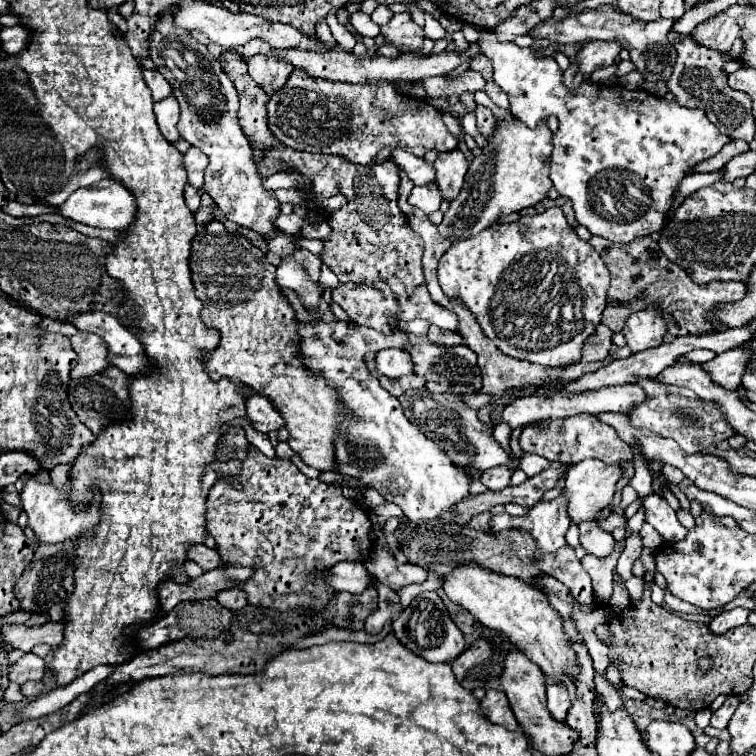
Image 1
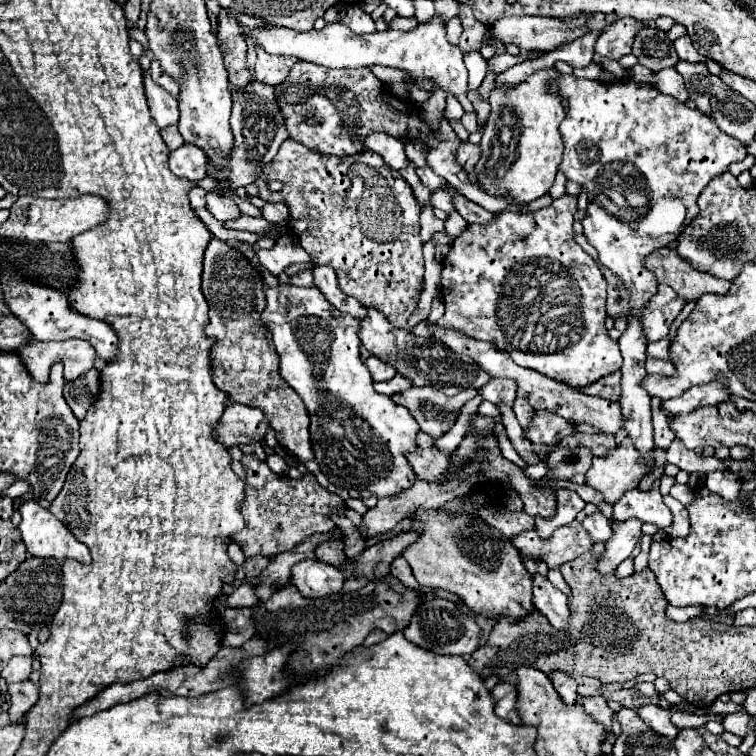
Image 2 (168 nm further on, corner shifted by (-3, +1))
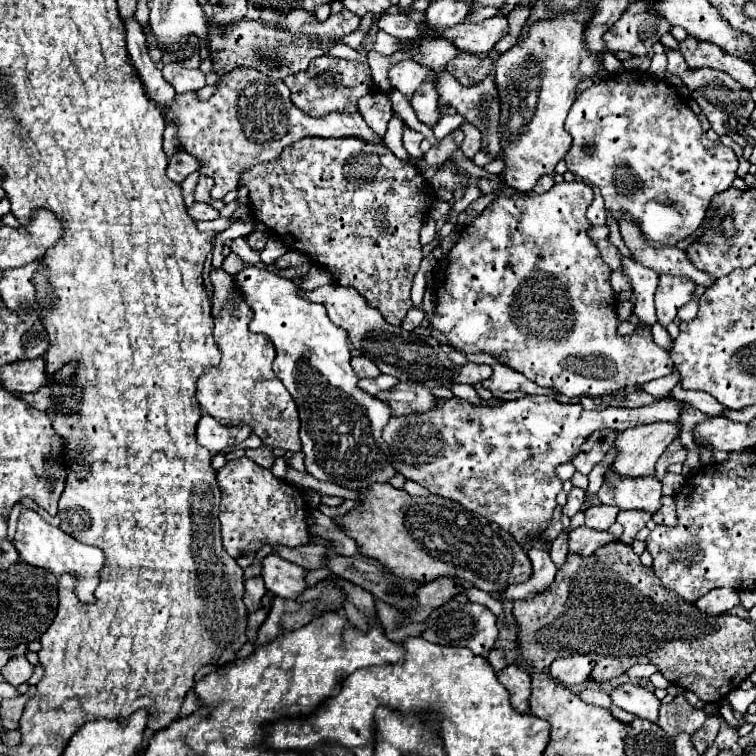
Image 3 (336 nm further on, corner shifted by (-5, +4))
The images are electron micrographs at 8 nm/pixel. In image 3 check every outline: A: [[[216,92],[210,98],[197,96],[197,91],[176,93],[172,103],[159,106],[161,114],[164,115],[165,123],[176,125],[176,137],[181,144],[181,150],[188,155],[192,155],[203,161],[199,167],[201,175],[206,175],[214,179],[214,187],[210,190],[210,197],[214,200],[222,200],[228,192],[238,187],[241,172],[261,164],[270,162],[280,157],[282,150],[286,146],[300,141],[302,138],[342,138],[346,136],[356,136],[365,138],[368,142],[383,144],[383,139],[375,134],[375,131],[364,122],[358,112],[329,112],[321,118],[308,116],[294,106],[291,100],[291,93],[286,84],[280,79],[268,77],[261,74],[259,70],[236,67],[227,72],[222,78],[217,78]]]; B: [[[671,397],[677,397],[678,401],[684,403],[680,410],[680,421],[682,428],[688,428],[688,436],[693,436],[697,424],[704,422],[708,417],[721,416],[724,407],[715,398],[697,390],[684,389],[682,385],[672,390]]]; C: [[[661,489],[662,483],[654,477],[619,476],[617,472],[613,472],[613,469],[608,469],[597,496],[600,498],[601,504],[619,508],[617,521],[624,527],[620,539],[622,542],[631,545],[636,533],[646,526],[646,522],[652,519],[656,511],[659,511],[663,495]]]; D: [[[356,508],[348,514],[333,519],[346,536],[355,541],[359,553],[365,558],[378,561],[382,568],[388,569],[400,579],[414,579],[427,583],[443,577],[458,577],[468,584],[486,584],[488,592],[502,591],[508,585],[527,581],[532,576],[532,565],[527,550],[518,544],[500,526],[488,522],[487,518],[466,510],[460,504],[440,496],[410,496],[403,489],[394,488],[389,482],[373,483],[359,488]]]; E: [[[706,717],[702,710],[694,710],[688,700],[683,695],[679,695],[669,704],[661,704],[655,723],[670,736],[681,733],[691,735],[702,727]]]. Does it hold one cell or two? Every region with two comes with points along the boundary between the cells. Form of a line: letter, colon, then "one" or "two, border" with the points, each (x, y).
A: one
B: two, border (684, 404), (691, 405), (709, 416)
C: two, border (619, 511), (643, 509), (653, 514)
D: one
E: one

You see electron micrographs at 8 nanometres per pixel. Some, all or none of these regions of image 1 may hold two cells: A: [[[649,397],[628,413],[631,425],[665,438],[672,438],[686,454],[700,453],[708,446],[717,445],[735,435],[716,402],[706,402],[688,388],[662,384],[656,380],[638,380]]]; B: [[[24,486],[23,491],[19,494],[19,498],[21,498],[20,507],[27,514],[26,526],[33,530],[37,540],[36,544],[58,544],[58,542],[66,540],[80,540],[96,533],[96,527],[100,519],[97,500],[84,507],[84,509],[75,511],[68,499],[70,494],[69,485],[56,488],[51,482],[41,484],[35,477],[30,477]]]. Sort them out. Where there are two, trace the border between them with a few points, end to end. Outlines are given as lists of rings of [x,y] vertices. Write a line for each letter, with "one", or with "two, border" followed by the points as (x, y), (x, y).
A: one
B: one

